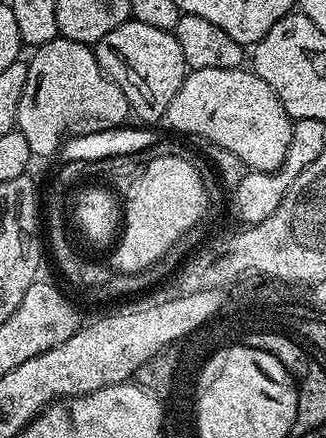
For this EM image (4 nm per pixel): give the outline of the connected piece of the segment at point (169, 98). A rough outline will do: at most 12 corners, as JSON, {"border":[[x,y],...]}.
{"border":[[130,19],[93,47],[132,113],[162,121],[189,71],[174,31]]}

